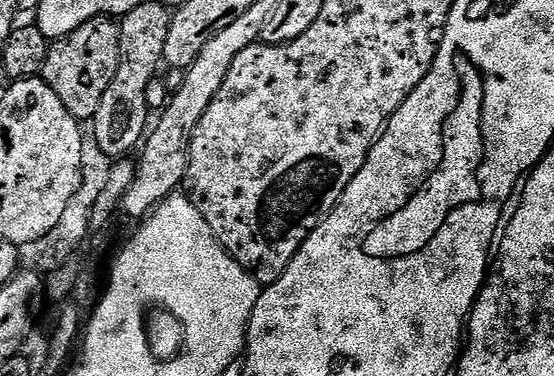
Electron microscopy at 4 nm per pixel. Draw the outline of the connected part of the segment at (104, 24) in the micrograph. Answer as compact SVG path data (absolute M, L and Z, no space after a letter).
M113 18L93 19L80 29L68 33L63 39L55 39L47 46L46 60L40 78L60 97L60 102L72 117L79 121L93 120L100 101L112 85L120 57L120 33L118 23Z

